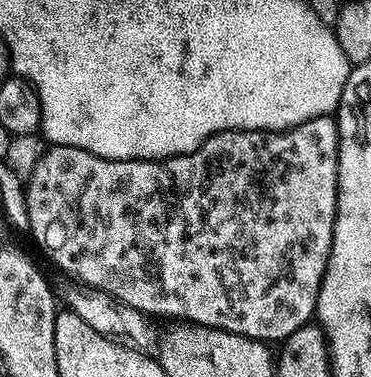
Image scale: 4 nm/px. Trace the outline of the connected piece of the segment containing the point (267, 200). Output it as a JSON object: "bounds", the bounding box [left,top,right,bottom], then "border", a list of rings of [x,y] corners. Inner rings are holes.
{"bounds":[25,115,339,343],"border":[[[328,115],[318,117],[312,121],[301,123],[292,129],[282,131],[264,131],[261,129],[227,129],[224,133],[214,133],[210,139],[197,151],[192,153],[179,153],[176,157],[165,157],[162,161],[110,161],[101,159],[89,151],[81,151],[81,147],[65,147],[64,145],[51,145],[39,157],[39,162],[31,169],[31,178],[28,176],[25,181],[25,192],[27,194],[27,216],[25,225],[31,228],[31,237],[37,244],[43,245],[43,249],[69,273],[73,273],[78,282],[91,285],[94,289],[103,289],[107,293],[112,293],[118,301],[123,301],[129,307],[137,307],[137,311],[148,315],[165,315],[167,319],[178,319],[183,323],[193,325],[204,325],[205,327],[217,327],[221,331],[233,331],[237,335],[252,337],[255,341],[264,343],[281,343],[293,331],[297,331],[303,325],[308,324],[315,317],[315,308],[319,298],[319,288],[323,282],[323,276],[329,263],[331,254],[331,244],[333,243],[333,227],[335,226],[335,208],[337,207],[337,191],[339,190],[339,126],[334,116]]]}

